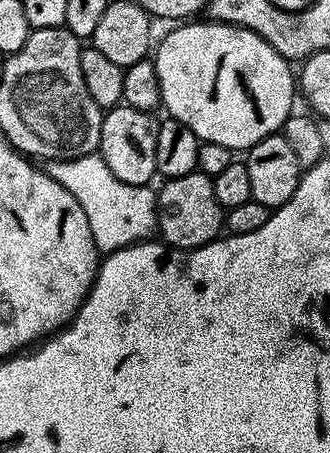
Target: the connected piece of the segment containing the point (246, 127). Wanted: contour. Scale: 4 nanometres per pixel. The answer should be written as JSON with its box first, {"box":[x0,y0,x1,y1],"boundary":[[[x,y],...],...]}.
{"box":[152,23,296,151],"boundary":[[[182,23],[179,29],[174,29],[162,41],[162,46],[157,46],[156,52],[153,54],[152,60],[156,67],[156,75],[160,79],[160,91],[162,92],[162,104],[165,112],[173,120],[184,123],[188,127],[192,127],[192,131],[198,137],[199,142],[207,141],[208,143],[220,143],[220,147],[228,147],[235,151],[245,151],[251,149],[256,143],[260,143],[260,139],[264,139],[268,135],[279,132],[282,126],[286,124],[286,120],[292,115],[290,109],[294,105],[294,93],[296,97],[296,77],[290,74],[292,69],[291,62],[285,57],[281,57],[272,46],[264,39],[260,39],[260,35],[256,35],[247,29],[241,29],[235,25],[219,25],[217,23],[205,23],[206,25],[190,25],[194,23]]]}

